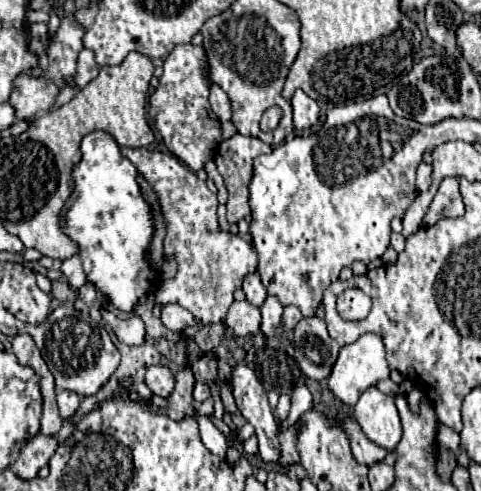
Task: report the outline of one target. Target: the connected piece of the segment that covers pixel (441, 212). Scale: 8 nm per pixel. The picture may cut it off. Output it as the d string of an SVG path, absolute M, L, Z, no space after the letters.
M446 177L432 199L428 213L424 215L424 225L436 225L444 217L460 217L462 213L464 213L464 205L460 197L458 179Z

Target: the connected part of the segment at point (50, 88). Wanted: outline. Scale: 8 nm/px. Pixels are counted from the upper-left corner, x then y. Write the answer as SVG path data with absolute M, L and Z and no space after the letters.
M20 75L14 81L10 105L14 105L18 119L34 117L36 113L48 113L54 107L58 93L60 89L54 83Z

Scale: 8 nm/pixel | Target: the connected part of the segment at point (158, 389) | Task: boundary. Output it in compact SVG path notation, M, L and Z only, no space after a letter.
M146 367L146 375L144 375L144 383L148 385L148 389L158 395L158 397L170 397L174 391L174 373L168 367Z

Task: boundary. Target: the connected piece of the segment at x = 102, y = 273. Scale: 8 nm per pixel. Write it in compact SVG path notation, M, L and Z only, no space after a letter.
M94 131L82 139L80 151L82 151L82 161L72 171L76 179L76 187L70 193L72 197L76 197L76 201L72 203L66 225L62 225L62 229L68 237L72 237L78 243L80 247L78 255L84 261L84 271L88 281L94 283L116 309L132 311L138 299L144 293L154 291L160 281L160 275L150 267L148 253L146 253L154 231L152 207L142 199L140 187L136 181L136 169L134 165L130 165L130 161L126 161L126 157L120 155L120 147L114 141L114 137L102 131Z

